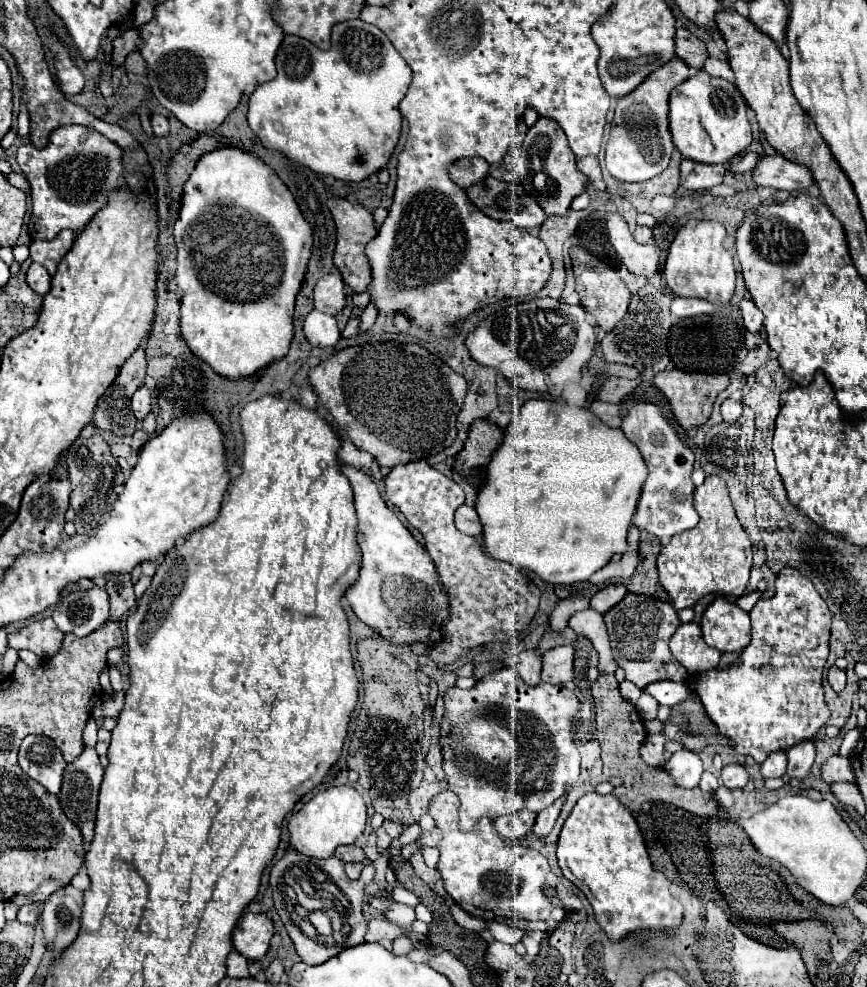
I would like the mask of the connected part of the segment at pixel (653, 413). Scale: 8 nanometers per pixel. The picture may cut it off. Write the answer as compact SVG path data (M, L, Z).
M641 402L629 410L629 414L623 418L621 430L625 436L637 444L641 450L645 464L649 468L649 476L643 484L643 492L637 504L637 514L633 518L633 524L639 530L645 530L657 538L671 538L673 534L679 534L683 530L689 530L697 526L699 516L693 508L693 482L691 482L691 470L695 456L693 452L679 440L677 432L669 426L669 422L663 418L661 410L655 404Z

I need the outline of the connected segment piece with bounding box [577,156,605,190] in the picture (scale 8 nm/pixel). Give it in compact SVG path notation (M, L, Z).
M587 156L587 158L577 158L579 168L595 182L597 190L605 190L605 182L601 180L601 168L599 168L599 160L597 156Z

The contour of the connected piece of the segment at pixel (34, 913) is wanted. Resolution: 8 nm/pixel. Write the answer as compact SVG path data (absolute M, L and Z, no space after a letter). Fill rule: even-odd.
M33 904L21 906L19 916L17 916L17 920L19 920L19 922L23 922L23 924L31 924L31 926L35 926L35 924L37 924L37 918L39 918L39 908L37 908L37 906L33 906Z

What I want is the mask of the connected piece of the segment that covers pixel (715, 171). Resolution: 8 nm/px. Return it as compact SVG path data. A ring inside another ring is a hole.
M683 160L679 186L691 192L697 192L697 190L705 190L711 186L723 184L723 176L725 176L723 164L701 164L693 160Z

